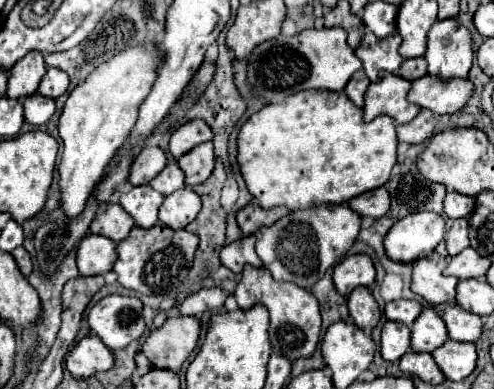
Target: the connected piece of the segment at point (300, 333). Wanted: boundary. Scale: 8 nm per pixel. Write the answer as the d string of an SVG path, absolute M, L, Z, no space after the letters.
M246 265L242 271L242 279L234 291L234 297L240 309L250 309L256 303L268 307L270 311L268 333L270 333L272 351L286 355L290 361L296 361L300 357L310 357L314 353L320 339L320 307L310 291L290 281L274 281L264 267Z

